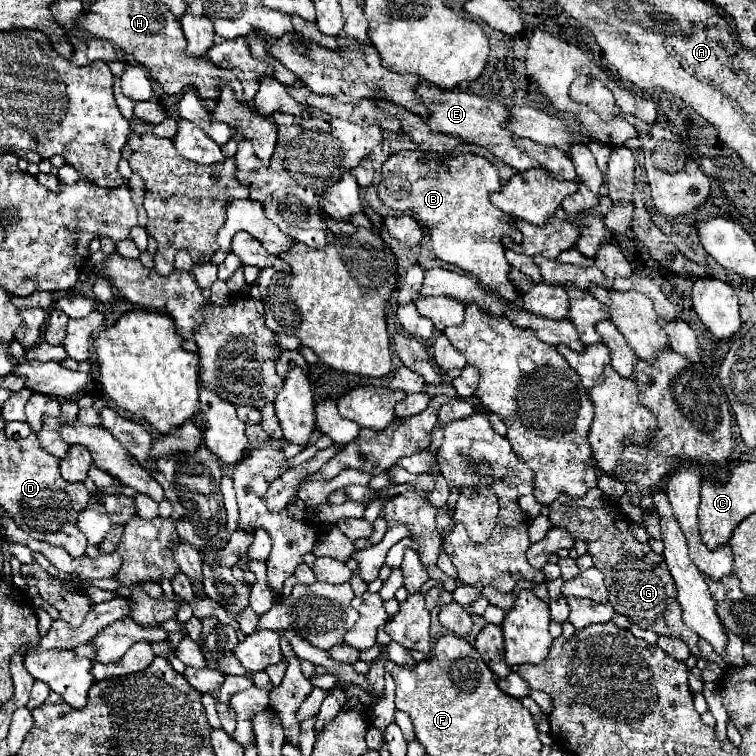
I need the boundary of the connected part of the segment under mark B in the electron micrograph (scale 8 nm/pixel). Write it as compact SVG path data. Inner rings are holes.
M400 151L390 155L390 159L382 165L382 181L378 183L378 199L404 213L414 213L414 217L426 225L432 241L432 249L438 259L448 261L462 271L474 275L480 279L484 287L490 287L492 291L498 291L500 297L508 301L508 295L514 299L518 297L514 285L508 279L510 265L504 257L504 245L502 245L502 235L508 231L508 235L516 229L516 223L510 215L500 211L490 203L490 193L498 191L502 181L494 169L494 165L480 157L480 155L458 155L458 157L442 157L442 155L420 155L420 151Z

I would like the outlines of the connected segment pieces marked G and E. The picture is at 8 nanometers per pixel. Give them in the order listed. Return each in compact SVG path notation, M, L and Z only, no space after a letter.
M554 501L550 505L548 519L554 527L566 529L574 539L582 539L588 543L588 553L594 559L594 567L604 571L610 603L616 613L622 613L630 619L630 623L652 629L658 635L670 635L682 639L691 653L700 657L698 635L694 635L684 621L680 619L680 605L676 603L676 587L672 577L668 575L668 567L660 555L652 551L650 545L642 545L634 535L628 517L620 511L616 503L610 503L604 509L586 509L586 507L570 507Z
M424 81L416 87L416 97L420 99L420 103L424 103L428 107L428 127L434 133L444 133L444 135L452 135L456 139L462 139L464 143L474 143L480 147L490 149L492 155L496 155L502 163L514 167L516 171L526 171L526 169L534 169L540 167L538 161L530 159L528 155L524 155L518 147L514 147L510 135L512 131L508 131L504 127L506 119L508 119L508 111L496 103L496 101L488 101L476 95L468 95L462 91L446 91L446 89L438 89L432 85L426 85Z

